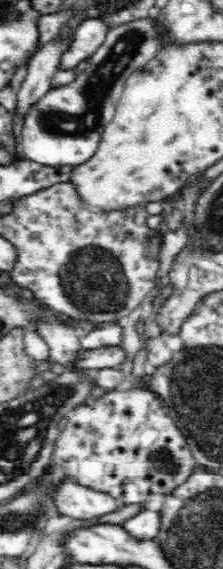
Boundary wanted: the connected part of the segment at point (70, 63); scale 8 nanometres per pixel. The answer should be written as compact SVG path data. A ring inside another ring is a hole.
M98 18L84 20L75 30L75 40L71 48L61 58L59 69L75 68L83 60L88 60L101 44L105 44L105 34L111 28Z

